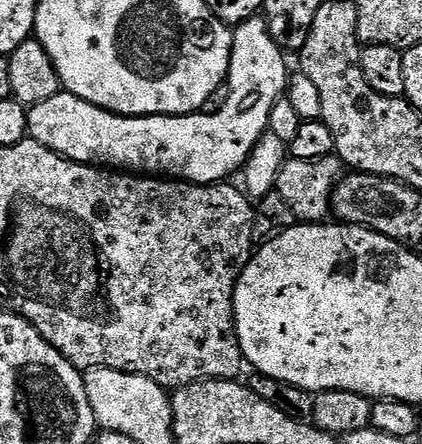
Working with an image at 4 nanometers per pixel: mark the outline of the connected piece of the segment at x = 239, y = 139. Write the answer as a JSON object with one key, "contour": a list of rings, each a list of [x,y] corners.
{"contour":[[[262,16],[250,17],[234,30],[235,39],[231,48],[231,71],[229,84],[231,94],[228,102],[213,112],[200,111],[178,117],[123,117],[108,109],[81,99],[77,95],[60,91],[29,113],[29,133],[36,141],[62,157],[68,157],[82,165],[114,167],[119,171],[134,171],[139,175],[158,175],[163,179],[178,179],[197,185],[214,185],[226,182],[240,172],[251,158],[257,143],[269,132],[275,116],[275,106],[284,100],[289,89],[289,72],[284,50],[271,35],[271,28]]]}

